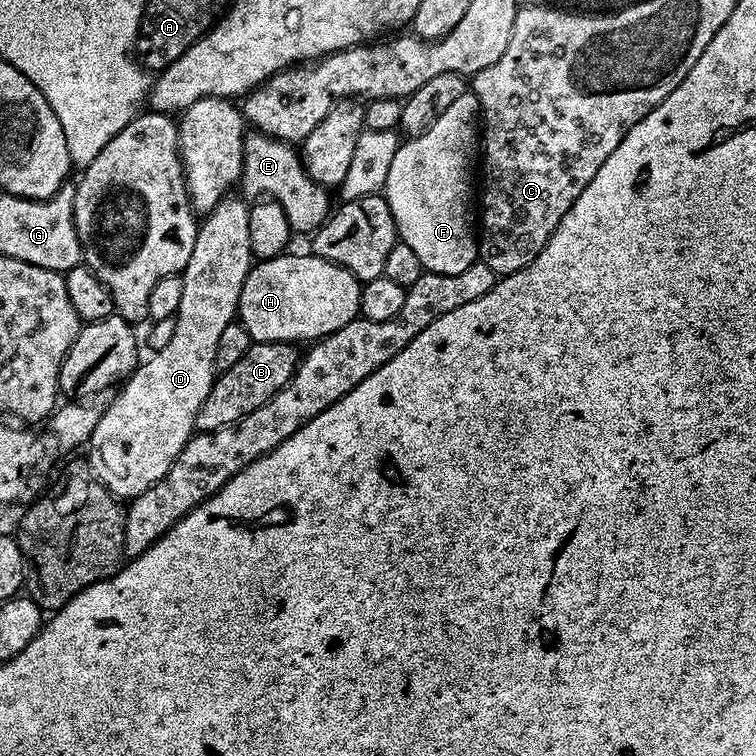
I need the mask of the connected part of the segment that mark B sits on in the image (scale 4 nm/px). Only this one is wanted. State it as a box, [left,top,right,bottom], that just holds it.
[196,342,301,432]

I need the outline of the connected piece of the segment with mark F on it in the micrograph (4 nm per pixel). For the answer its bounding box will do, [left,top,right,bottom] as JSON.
[382,90,482,274]

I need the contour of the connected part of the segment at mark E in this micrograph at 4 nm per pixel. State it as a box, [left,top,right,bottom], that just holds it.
[242,131,328,234]

